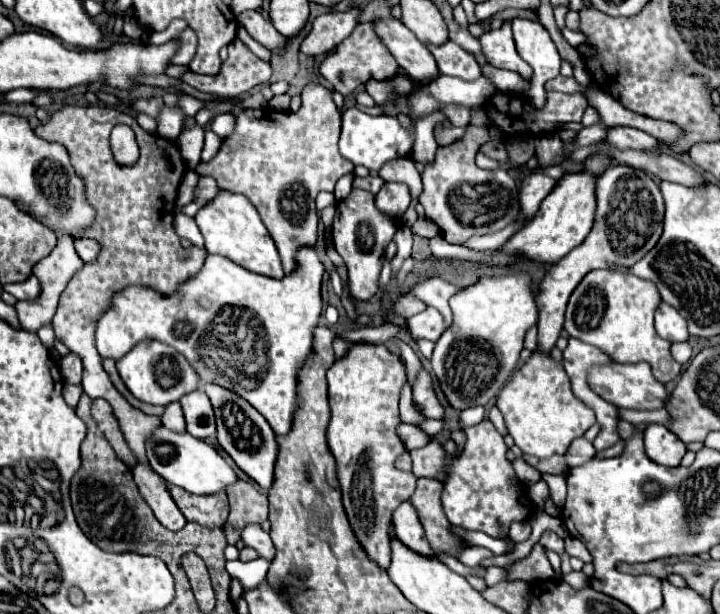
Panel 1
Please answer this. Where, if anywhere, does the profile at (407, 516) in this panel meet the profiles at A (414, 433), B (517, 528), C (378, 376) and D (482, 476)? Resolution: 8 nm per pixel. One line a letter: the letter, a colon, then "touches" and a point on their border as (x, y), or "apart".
A: apart
B: apart
C: touches (395, 509)
D: apart

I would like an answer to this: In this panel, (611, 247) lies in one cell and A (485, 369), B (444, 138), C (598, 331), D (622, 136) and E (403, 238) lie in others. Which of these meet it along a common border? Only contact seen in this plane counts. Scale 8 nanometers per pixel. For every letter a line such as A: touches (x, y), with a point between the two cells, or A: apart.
A: touches (537, 309)
B: apart
C: touches (574, 289)
D: touches (593, 219)
E: apart

